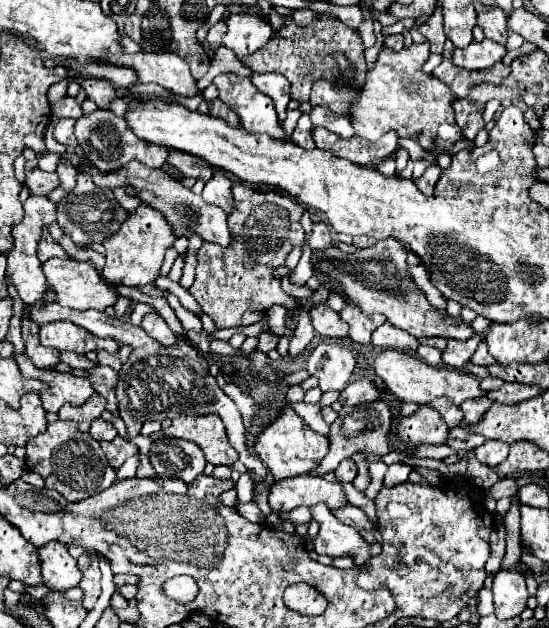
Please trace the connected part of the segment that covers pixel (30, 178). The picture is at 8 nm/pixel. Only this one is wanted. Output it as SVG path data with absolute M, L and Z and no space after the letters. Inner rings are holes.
M34 170L32 174L26 176L24 184L30 188L32 194L50 194L50 190L56 190L58 186L58 174L56 172L42 172L42 170Z

